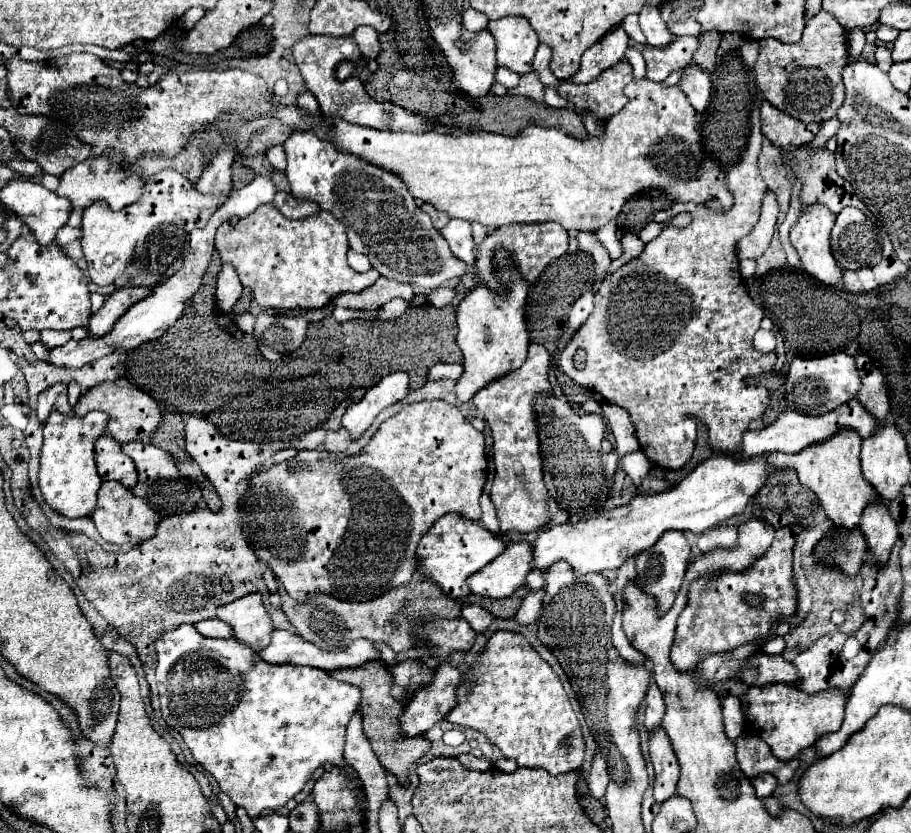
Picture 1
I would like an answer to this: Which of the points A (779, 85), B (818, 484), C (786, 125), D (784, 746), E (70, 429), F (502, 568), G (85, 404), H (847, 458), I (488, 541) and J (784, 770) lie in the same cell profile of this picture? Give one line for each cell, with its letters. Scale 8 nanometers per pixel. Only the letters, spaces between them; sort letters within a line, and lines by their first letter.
A
B H
C
D
E
F
G
I
J

